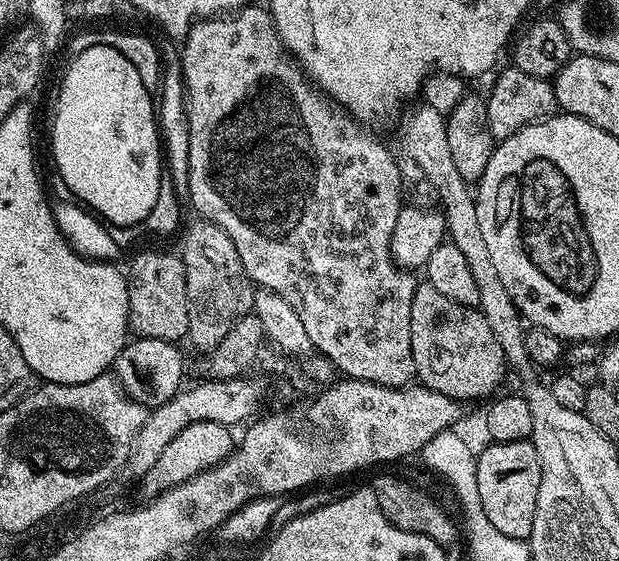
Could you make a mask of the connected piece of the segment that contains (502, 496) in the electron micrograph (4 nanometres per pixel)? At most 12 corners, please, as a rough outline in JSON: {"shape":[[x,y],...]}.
{"shape":[[534,441],[487,443],[476,487],[488,522],[529,541],[540,494]]}

